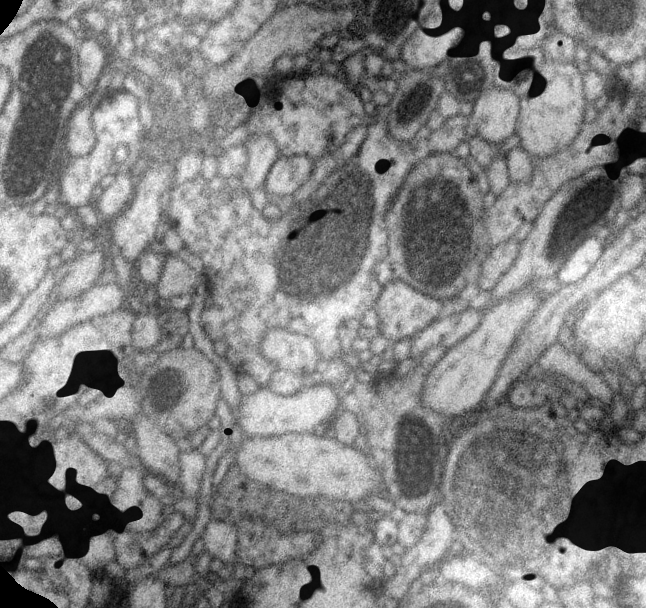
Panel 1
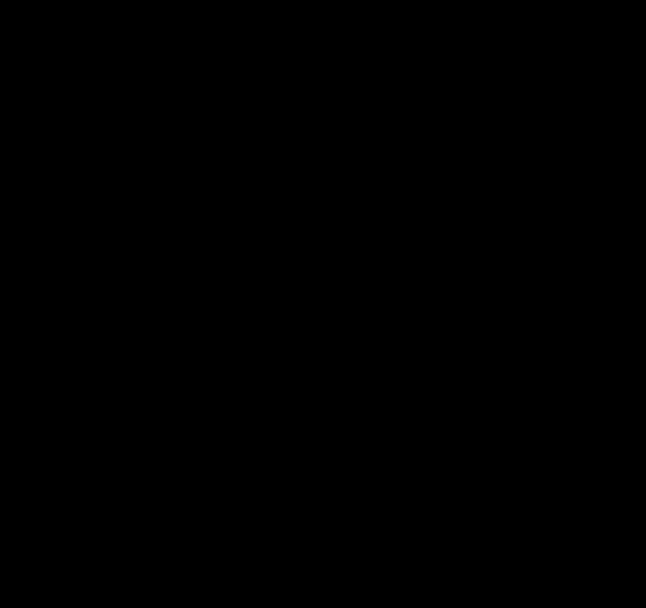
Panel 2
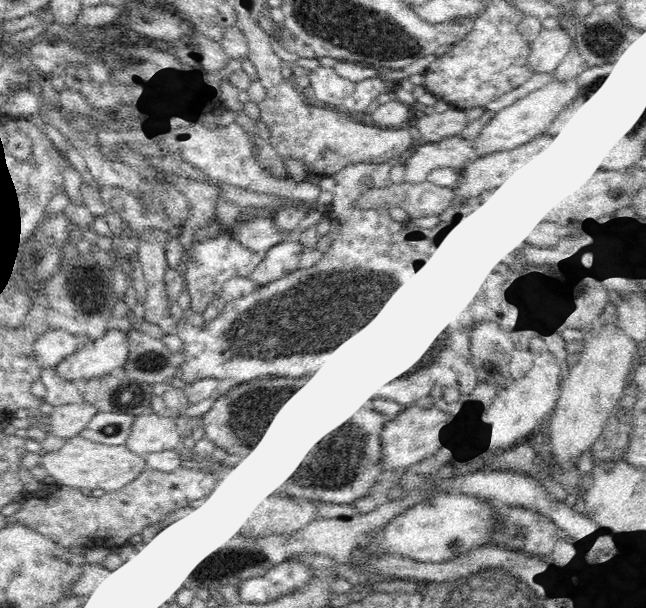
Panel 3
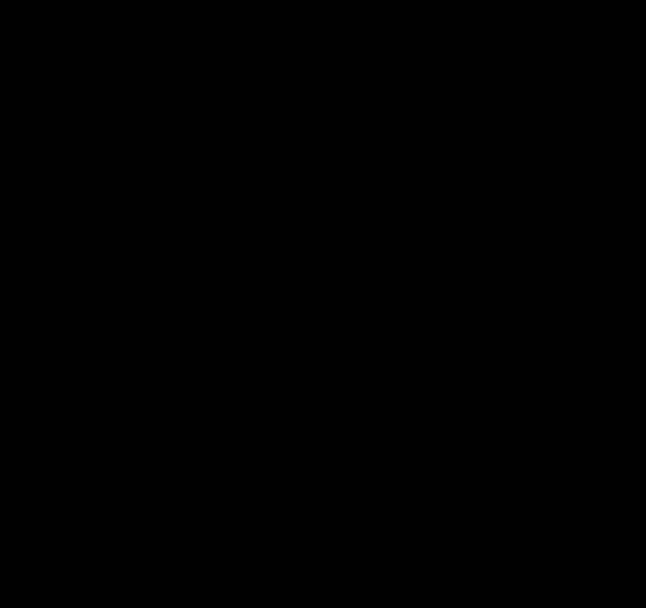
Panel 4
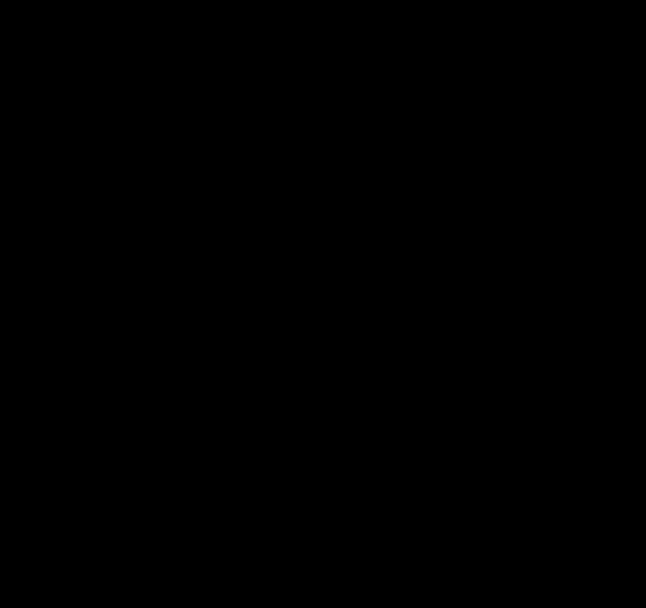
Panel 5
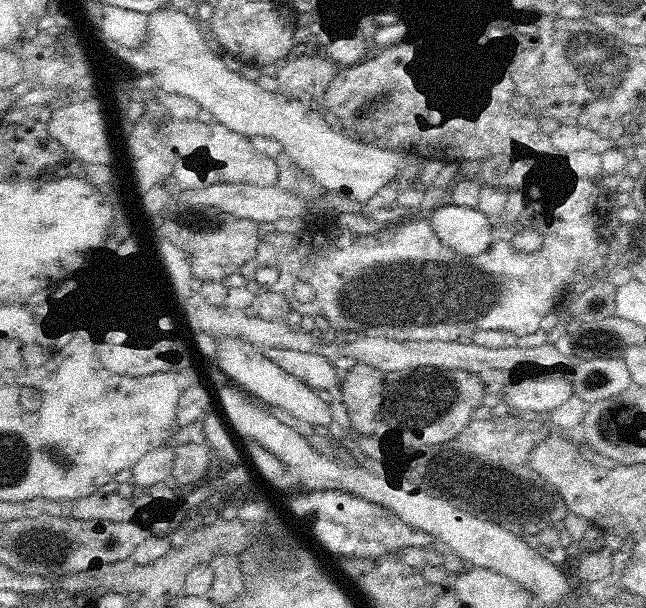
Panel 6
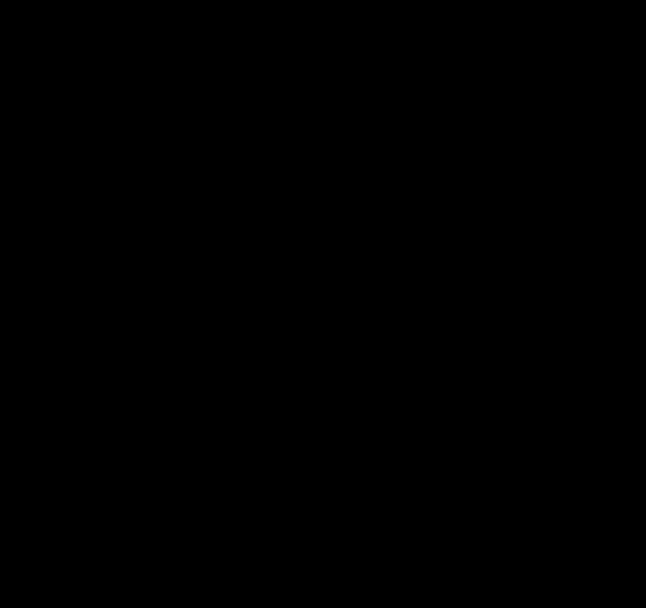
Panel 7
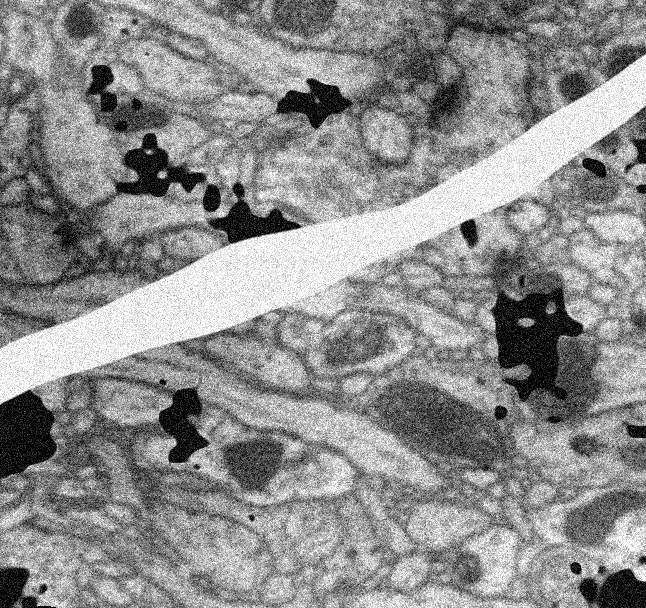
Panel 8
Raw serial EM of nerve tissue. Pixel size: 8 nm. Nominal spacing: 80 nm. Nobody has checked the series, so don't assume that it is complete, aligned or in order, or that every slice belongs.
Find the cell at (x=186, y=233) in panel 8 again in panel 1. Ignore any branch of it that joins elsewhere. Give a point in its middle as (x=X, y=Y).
(x=404, y=311)

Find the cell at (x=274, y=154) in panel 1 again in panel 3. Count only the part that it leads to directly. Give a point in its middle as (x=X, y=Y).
(x=255, y=234)

